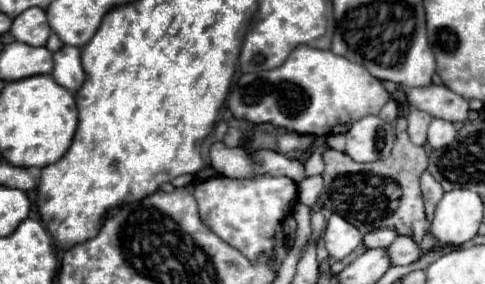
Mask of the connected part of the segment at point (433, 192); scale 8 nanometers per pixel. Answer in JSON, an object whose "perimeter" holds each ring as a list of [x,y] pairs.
{"perimeter":[[[424,172],[420,184],[422,184],[422,194],[424,194],[424,204],[426,204],[426,218],[432,220],[434,208],[440,202],[444,190],[440,188],[440,184],[436,184],[436,180],[430,176],[430,172]]]}

